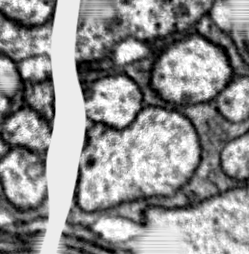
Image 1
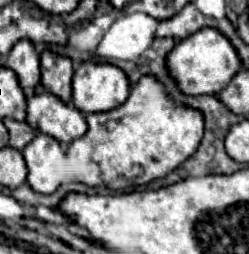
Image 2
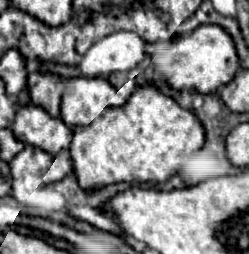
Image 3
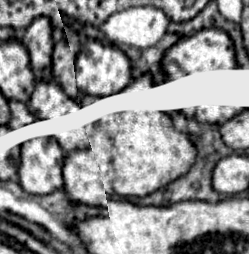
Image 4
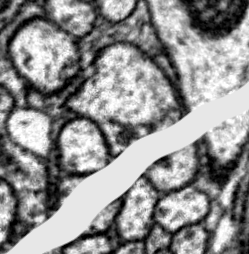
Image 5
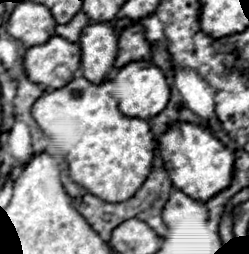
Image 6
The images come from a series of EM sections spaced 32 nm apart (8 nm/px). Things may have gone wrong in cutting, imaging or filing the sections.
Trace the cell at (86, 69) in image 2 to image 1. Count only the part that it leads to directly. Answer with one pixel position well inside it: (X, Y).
(117, 101)

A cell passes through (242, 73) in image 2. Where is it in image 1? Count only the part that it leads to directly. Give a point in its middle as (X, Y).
(237, 100)

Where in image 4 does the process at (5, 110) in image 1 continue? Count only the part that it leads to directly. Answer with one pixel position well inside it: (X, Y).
(8, 67)

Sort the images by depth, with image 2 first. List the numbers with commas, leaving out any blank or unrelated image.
2, 5, 4, 3, 6, 1

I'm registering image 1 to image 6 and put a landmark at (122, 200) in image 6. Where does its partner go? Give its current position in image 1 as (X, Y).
(201, 152)

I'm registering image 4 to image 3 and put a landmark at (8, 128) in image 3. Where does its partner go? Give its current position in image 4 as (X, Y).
(22, 103)

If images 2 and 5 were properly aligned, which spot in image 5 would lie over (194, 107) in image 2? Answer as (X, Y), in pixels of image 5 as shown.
(90, 55)

